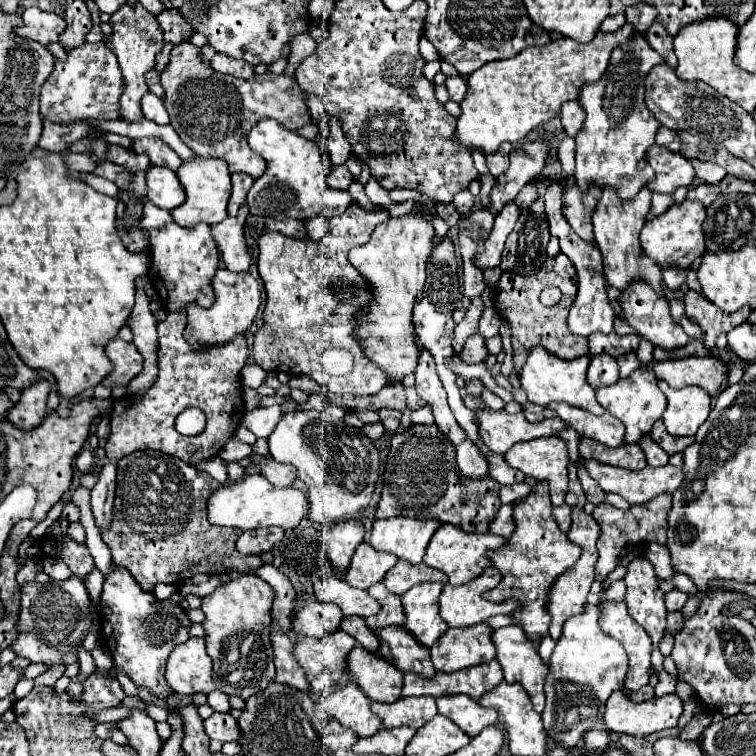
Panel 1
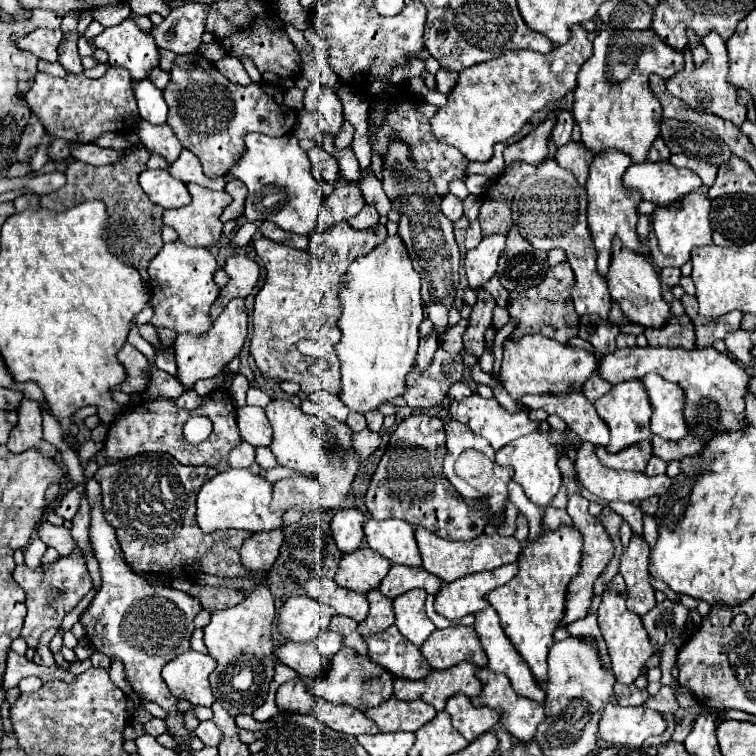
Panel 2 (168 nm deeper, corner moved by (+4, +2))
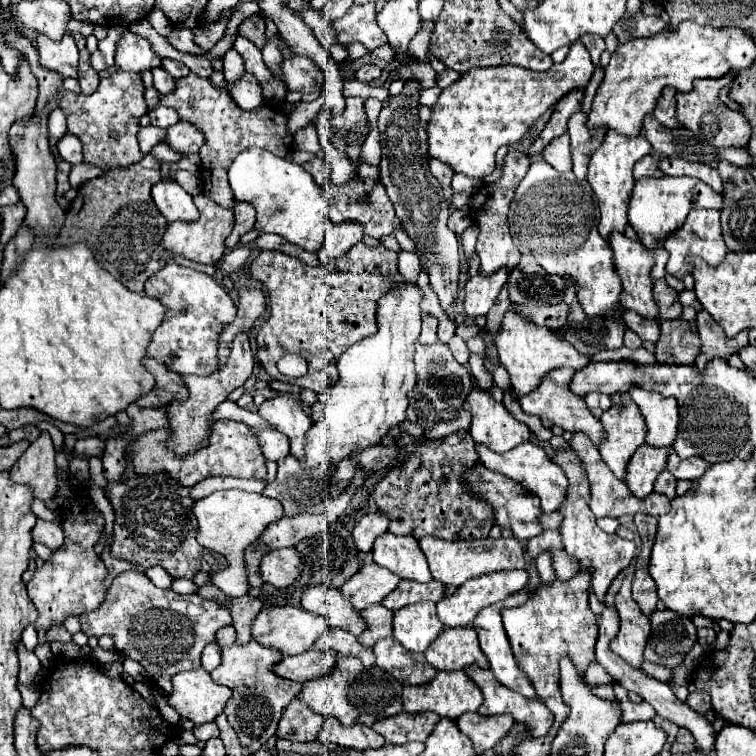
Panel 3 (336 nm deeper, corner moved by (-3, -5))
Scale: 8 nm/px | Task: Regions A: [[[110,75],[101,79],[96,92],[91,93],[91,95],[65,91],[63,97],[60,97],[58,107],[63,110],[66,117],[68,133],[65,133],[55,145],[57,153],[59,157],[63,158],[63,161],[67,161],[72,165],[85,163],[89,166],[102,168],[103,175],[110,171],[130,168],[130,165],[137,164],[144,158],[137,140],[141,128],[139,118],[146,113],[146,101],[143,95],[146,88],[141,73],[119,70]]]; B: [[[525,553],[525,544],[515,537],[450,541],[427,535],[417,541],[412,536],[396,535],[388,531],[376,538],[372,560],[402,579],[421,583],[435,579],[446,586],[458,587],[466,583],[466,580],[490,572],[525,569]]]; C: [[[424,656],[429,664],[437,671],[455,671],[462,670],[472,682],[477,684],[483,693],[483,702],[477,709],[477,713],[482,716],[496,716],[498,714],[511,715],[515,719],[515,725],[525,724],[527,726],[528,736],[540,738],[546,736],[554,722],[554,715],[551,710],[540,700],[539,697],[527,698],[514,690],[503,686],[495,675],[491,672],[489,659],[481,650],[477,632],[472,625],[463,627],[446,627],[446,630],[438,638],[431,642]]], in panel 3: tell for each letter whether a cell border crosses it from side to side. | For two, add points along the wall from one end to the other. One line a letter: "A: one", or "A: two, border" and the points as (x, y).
A: two, border (68, 133), (72, 133), (79, 140), (83, 162)
B: two, border (418, 540), (418, 547), (426, 560), (428, 570), (433, 578)
C: two, border (489, 669), (471, 664), (462, 670)

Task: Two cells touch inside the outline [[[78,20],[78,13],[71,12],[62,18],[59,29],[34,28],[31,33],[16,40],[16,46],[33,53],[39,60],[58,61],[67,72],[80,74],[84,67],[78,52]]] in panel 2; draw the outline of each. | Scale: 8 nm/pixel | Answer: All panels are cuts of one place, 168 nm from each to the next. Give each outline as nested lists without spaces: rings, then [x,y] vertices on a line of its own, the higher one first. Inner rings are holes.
[[[71,12],[62,18],[59,29],[63,31],[63,41],[59,43],[58,62],[71,73],[82,73],[84,67],[80,62],[81,55],[78,52],[78,38],[80,37],[77,25],[79,15]]]
[[[34,28],[25,37],[16,40],[16,46],[23,51],[33,53],[39,60],[58,61],[59,43],[63,41],[62,29]]]

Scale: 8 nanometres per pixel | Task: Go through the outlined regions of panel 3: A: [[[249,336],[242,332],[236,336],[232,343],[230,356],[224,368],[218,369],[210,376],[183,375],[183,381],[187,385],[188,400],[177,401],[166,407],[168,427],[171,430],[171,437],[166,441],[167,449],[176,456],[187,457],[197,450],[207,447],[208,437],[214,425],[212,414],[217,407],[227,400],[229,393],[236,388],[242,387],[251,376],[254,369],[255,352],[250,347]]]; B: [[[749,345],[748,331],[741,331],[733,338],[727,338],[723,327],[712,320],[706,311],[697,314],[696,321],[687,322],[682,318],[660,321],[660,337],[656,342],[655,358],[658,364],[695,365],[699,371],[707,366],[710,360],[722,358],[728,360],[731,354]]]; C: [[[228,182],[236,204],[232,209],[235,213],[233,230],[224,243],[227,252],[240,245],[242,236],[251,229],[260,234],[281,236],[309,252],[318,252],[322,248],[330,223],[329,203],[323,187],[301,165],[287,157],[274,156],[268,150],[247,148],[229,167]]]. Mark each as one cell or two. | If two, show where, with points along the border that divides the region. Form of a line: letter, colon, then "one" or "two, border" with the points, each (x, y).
A: one
B: two, border (696, 321), (699, 352), (695, 357), (694, 364)
C: two, border (236, 202), (246, 201), (254, 209), (254, 228)

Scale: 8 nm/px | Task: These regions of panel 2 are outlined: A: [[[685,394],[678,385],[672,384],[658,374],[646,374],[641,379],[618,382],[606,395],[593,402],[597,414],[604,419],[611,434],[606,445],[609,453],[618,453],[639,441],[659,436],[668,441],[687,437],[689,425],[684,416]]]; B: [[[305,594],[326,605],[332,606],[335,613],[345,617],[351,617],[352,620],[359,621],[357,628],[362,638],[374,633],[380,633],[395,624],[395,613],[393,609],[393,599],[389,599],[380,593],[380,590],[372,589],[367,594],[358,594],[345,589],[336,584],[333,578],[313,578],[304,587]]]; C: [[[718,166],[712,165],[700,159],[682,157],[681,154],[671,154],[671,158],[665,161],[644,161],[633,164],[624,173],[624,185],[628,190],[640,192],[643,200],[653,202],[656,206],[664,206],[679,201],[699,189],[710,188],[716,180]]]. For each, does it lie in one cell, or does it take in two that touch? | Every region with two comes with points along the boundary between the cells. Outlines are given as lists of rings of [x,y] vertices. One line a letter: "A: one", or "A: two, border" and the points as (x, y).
A: two, border (641, 379), (652, 407), (648, 427), (653, 435)
B: two, border (366, 594), (368, 612), (359, 622)
C: two, border (668, 160), (677, 166), (689, 168), (697, 175), (703, 186)

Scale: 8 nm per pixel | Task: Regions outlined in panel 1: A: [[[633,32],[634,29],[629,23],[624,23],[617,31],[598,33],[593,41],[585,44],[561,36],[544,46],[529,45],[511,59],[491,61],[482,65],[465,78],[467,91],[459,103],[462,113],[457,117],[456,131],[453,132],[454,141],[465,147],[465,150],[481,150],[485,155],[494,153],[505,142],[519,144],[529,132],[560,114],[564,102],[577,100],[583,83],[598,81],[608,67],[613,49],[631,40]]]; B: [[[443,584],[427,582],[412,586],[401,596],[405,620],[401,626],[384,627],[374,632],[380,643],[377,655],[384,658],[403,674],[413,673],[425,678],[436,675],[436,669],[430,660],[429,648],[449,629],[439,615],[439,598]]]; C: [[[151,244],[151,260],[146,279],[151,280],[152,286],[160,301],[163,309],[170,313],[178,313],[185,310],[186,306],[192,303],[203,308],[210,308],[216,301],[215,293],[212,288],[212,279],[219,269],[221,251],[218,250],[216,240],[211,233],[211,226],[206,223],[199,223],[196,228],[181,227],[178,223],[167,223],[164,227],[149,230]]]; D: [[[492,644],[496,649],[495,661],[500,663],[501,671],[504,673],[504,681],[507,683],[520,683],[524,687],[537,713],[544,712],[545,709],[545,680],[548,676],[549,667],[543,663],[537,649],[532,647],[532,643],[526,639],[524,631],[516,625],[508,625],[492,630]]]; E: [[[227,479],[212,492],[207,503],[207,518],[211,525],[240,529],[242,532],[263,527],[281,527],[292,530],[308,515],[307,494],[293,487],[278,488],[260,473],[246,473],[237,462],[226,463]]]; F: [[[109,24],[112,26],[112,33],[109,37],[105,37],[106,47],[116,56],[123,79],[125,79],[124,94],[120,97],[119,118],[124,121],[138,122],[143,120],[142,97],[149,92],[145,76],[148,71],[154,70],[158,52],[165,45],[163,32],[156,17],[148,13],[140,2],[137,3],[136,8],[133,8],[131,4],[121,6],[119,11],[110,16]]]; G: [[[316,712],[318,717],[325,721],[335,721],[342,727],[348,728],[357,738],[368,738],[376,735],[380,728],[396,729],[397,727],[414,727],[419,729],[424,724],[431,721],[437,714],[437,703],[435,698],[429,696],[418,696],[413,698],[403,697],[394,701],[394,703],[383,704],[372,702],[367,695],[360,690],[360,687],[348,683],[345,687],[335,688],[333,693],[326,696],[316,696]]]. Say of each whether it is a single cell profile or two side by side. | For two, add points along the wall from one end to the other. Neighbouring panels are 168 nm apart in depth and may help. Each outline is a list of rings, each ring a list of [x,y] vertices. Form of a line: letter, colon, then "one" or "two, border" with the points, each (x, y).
A: one
B: two, border (400, 626), (414, 636), (428, 648)
C: one
D: one
E: one
F: one
G: two, border (373, 702), (370, 705), (370, 709), (383, 727)

